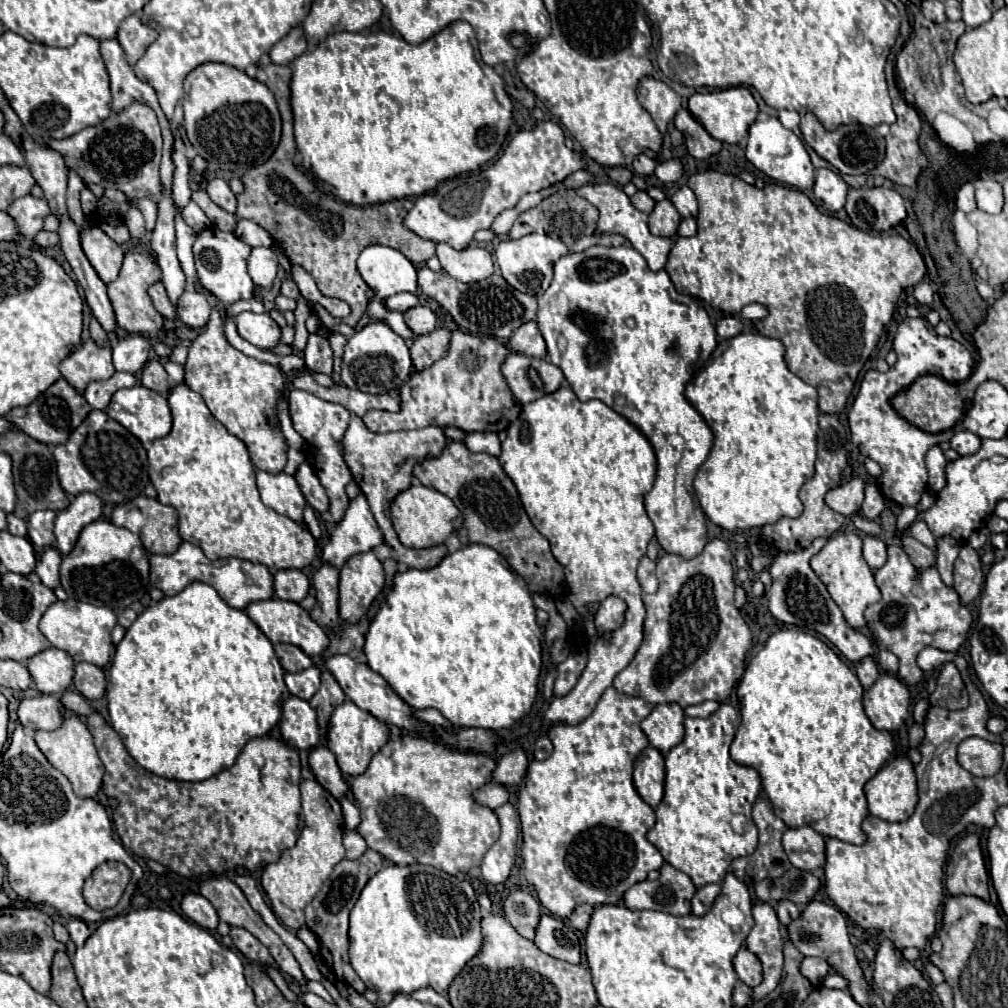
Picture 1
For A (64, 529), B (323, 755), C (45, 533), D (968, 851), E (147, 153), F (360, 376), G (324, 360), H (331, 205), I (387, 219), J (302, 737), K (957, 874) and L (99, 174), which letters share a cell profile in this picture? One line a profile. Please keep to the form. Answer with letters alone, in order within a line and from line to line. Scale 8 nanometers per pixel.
A
B
C
D K
E L
F
G
H I
J

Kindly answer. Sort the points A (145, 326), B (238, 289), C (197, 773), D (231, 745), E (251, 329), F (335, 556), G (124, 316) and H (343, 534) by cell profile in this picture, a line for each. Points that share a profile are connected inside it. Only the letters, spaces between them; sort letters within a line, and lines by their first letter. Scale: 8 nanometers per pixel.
A G
B
C D
E
F H

